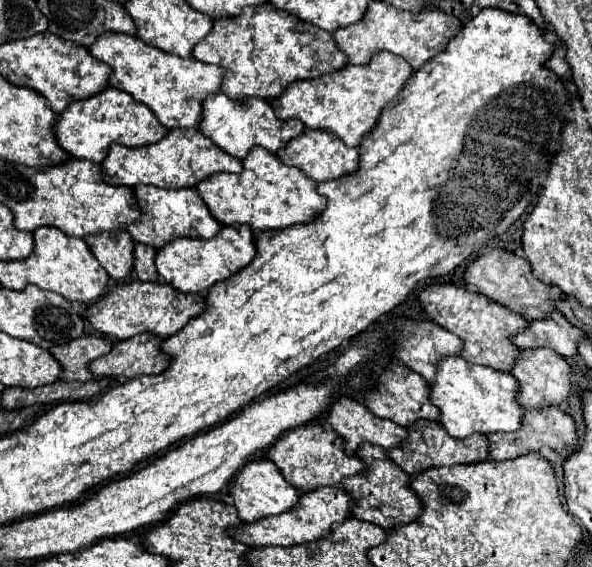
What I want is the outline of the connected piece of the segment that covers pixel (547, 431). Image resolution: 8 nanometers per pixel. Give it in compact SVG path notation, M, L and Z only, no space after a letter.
M554 406L526 410L522 416L520 428L512 434L488 434L488 454L492 460L510 460L526 452L536 452L542 446L548 446L552 450L566 450L566 448L572 448L574 444L576 444L574 420Z

